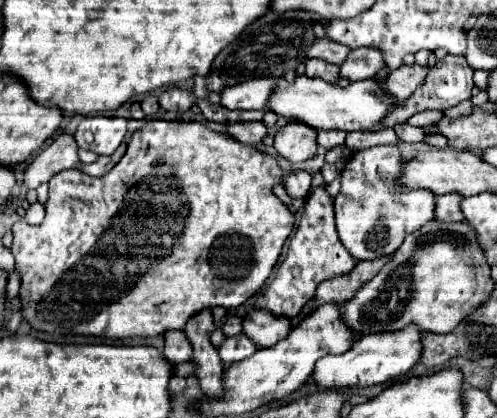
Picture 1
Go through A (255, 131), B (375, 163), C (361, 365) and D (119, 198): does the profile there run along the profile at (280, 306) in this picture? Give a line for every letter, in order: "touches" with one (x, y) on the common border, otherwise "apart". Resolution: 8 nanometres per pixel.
A: apart
B: touches (338, 234)
C: apart
D: touches (283, 253)

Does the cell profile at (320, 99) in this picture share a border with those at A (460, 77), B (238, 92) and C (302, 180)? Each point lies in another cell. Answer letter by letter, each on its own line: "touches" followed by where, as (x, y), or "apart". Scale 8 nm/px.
A: touches (380, 121)
B: touches (273, 94)
C: apart

